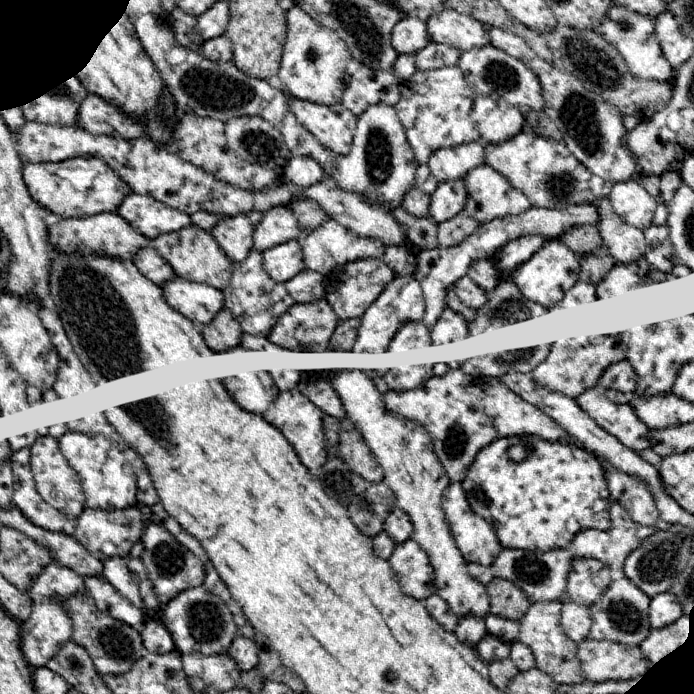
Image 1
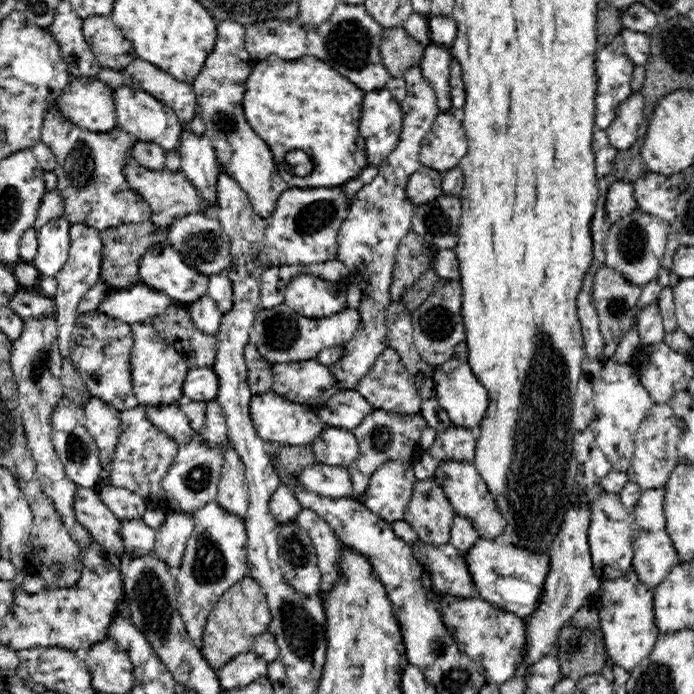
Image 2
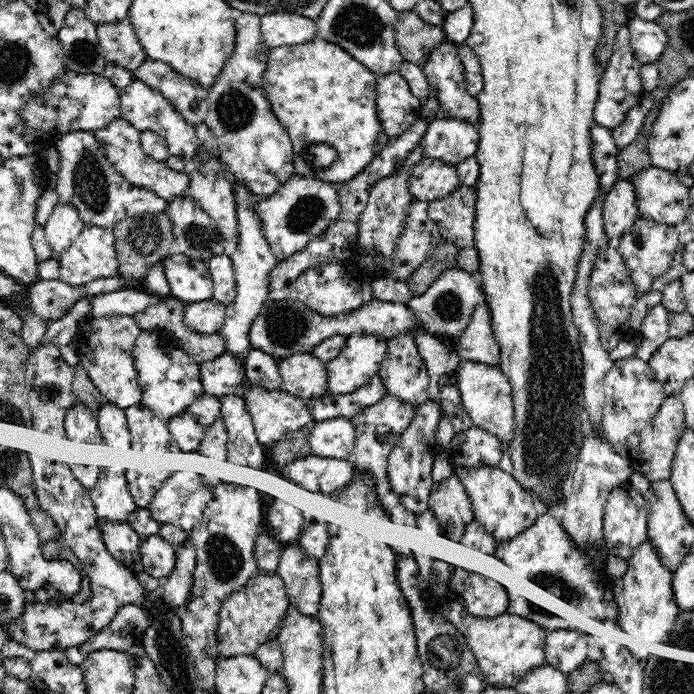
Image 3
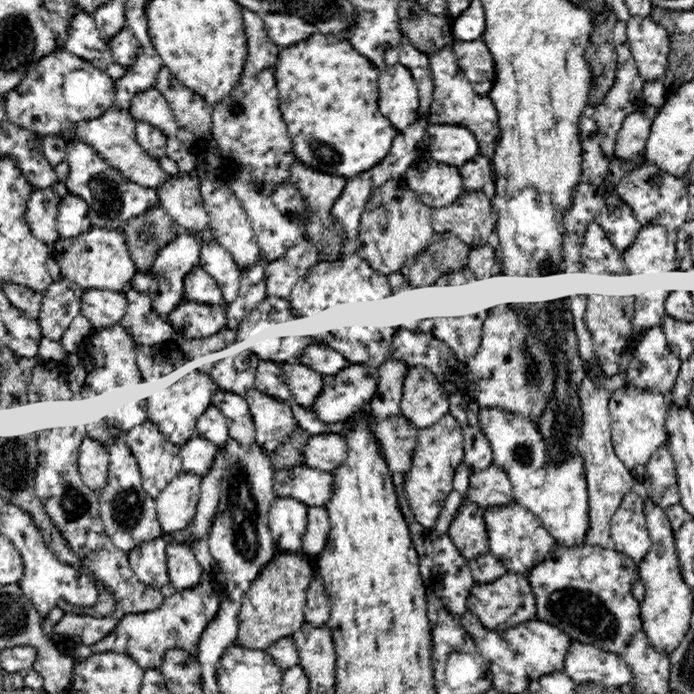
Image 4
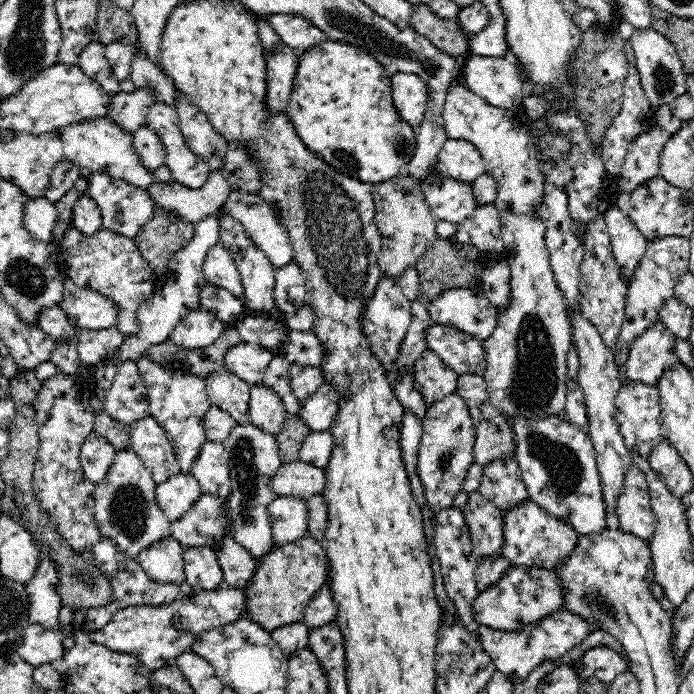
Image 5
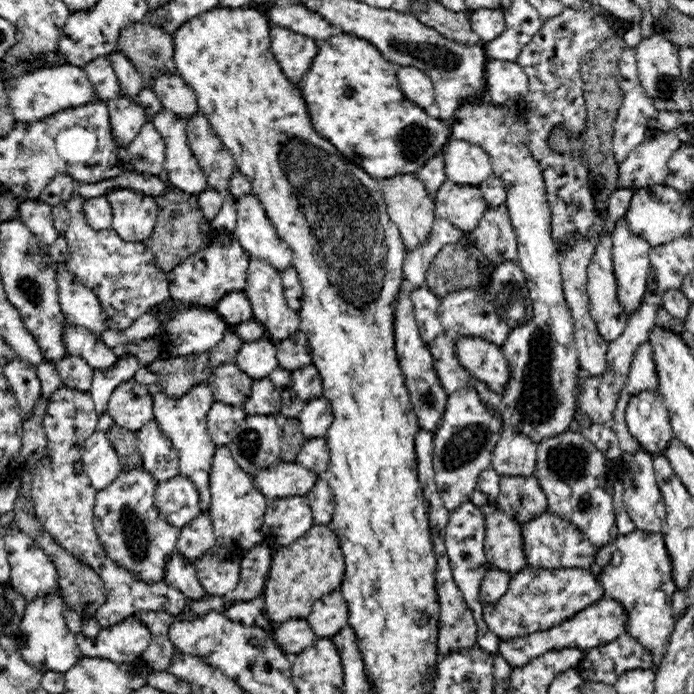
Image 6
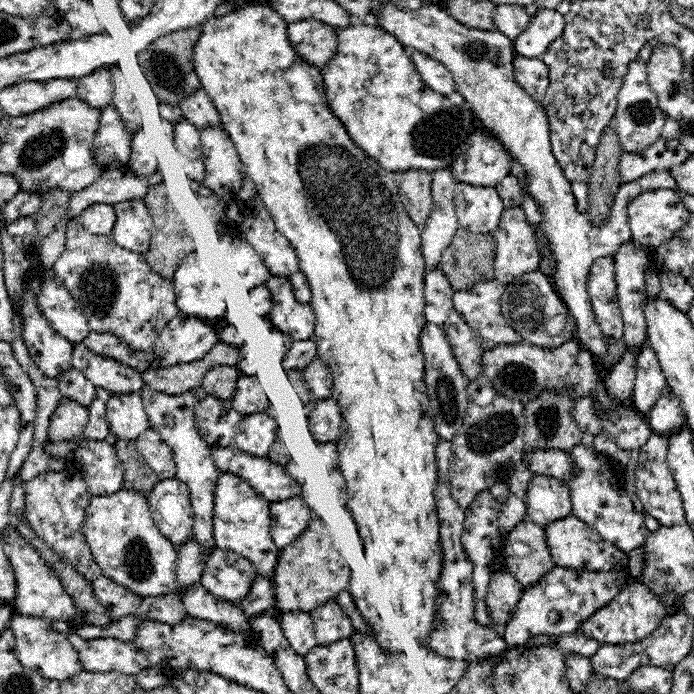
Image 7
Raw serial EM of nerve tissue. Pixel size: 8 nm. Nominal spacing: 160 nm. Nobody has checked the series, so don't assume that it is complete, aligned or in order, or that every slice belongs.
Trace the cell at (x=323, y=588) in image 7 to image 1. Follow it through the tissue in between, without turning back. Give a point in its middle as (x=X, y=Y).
(x=256, y=27)

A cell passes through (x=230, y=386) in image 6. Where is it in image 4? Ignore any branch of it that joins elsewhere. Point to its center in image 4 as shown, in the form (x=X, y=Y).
(x=241, y=430)

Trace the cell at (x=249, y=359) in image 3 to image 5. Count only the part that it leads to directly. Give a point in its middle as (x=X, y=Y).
(x=277, y=376)

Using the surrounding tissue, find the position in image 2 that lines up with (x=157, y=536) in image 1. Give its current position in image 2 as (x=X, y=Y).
(x=608, y=335)

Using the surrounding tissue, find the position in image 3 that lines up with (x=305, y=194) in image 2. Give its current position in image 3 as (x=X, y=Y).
(x=308, y=185)

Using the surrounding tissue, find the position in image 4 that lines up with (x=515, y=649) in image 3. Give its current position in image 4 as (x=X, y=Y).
(x=519, y=651)

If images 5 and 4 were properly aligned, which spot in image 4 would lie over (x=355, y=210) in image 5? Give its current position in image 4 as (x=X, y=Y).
(x=352, y=198)

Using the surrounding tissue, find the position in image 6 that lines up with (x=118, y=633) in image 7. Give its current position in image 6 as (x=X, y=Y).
(x=126, y=629)

